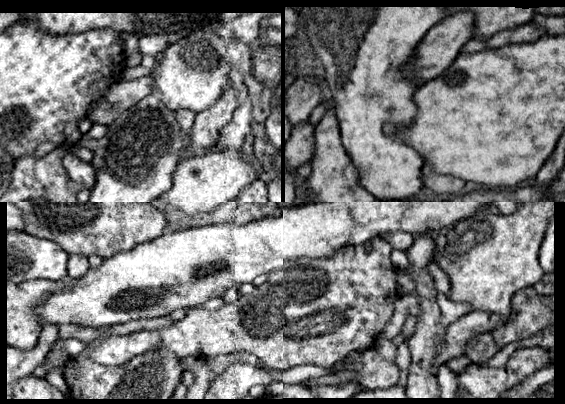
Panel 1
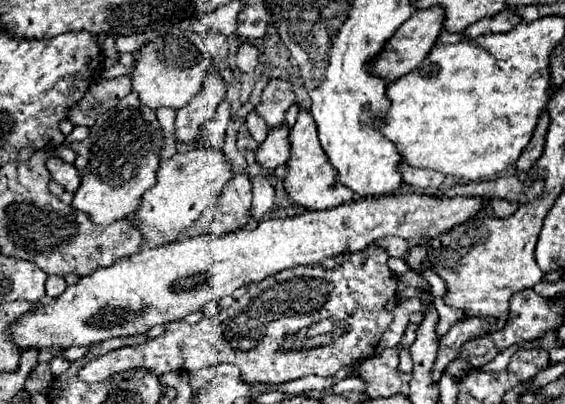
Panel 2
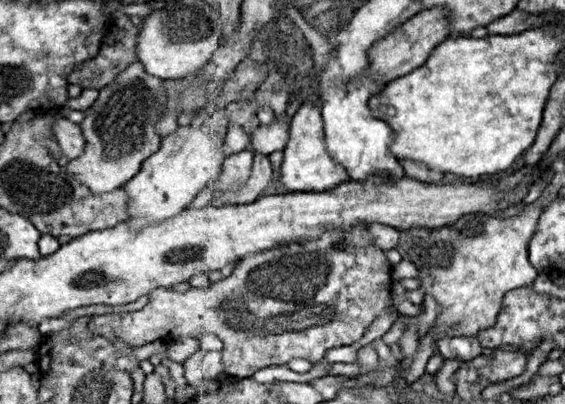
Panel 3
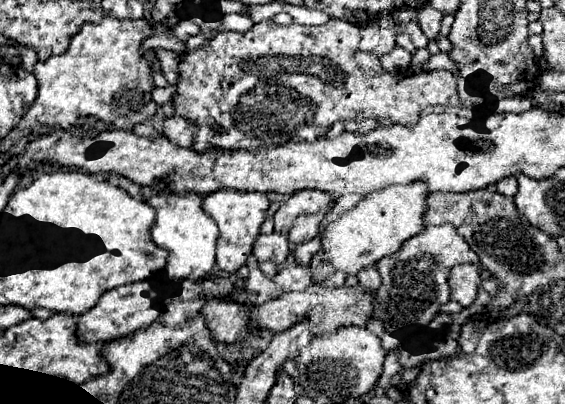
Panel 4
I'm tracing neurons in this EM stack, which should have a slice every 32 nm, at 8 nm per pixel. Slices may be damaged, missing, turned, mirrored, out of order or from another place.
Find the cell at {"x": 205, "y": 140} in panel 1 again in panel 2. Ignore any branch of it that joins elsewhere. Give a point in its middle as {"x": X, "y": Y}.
{"x": 195, "y": 115}

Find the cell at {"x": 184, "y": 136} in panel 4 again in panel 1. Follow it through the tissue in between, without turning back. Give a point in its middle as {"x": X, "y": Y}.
{"x": 399, "y": 240}

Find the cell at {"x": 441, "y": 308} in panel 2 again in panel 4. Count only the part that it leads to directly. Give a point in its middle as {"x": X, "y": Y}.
{"x": 162, "y": 38}

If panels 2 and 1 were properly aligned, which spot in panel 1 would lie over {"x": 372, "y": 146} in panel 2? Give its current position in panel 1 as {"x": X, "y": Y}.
{"x": 394, "y": 151}

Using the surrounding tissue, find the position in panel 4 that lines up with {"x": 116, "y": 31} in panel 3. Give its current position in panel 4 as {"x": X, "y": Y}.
{"x": 399, "y": 383}

